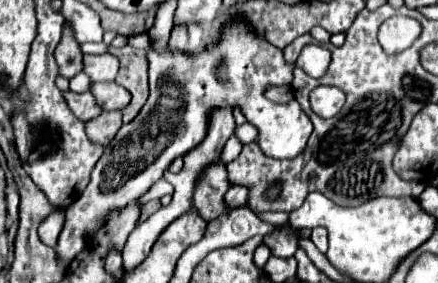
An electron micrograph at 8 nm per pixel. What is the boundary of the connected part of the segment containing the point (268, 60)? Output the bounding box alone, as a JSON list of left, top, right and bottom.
[54,17,331,265]

